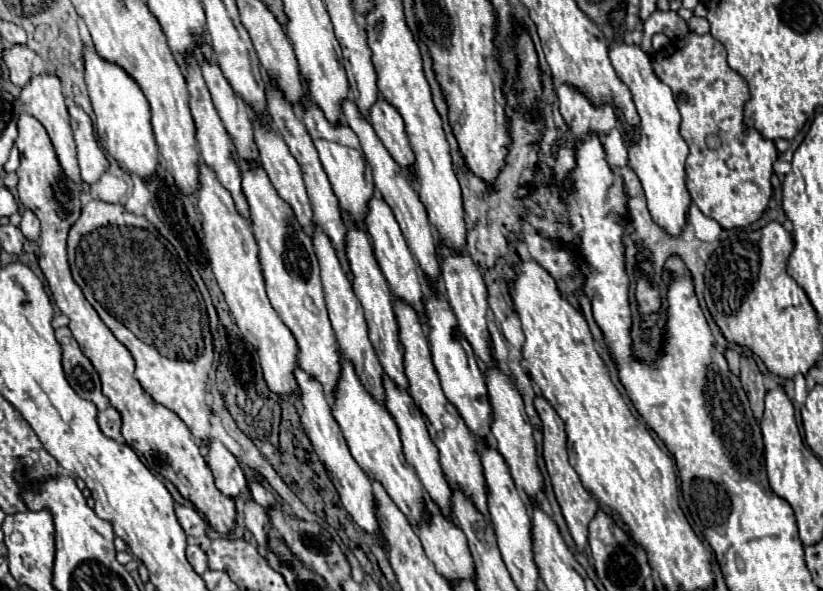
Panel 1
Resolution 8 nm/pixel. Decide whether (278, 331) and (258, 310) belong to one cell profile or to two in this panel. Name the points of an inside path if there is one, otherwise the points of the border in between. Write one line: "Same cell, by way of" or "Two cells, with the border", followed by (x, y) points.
Same cell, by way of (278, 330)

